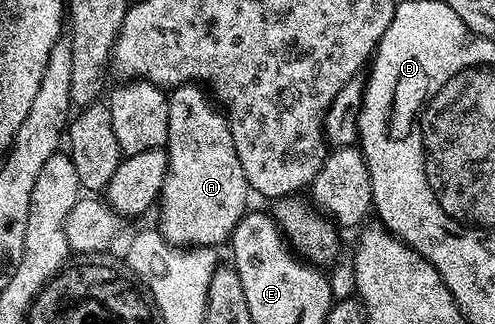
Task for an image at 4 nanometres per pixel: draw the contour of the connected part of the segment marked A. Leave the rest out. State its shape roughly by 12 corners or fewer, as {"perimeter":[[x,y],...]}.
{"perimeter":[[197,83],[168,95],[157,226],[225,244],[252,195],[230,124]]}

